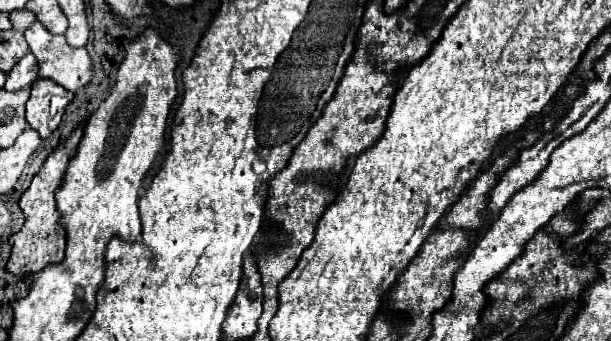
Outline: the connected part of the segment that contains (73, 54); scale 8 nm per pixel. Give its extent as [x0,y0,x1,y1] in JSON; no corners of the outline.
[26,21,92,91]

